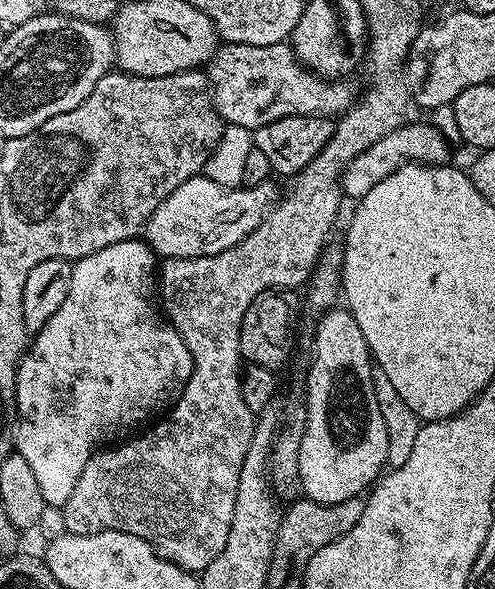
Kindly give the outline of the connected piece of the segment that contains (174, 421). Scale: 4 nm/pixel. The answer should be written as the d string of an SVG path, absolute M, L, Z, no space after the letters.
M397 24L393 32L379 34L377 44L369 44L367 62L371 65L371 83L367 91L360 98L358 95L357 101L338 115L325 148L321 148L321 152L309 160L306 168L290 179L291 191L284 196L283 203L276 210L275 207L268 209L247 238L217 256L162 259L157 270L161 310L171 327L181 336L185 348L189 348L189 356L195 367L189 380L183 384L181 393L166 411L167 418L160 417L160 422L152 430L144 429L140 438L131 438L124 446L115 446L112 450L103 448L91 455L77 480L77 488L73 488L73 496L69 496L61 508L62 529L66 533L96 534L102 530L129 532L133 536L141 536L141 540L150 544L166 562L192 572L201 572L213 564L217 556L221 556L229 540L239 483L245 478L243 461L251 450L257 422L257 416L249 412L245 404L245 396L241 396L241 320L245 312L249 312L249 304L253 304L259 295L282 291L282 286L302 287L310 279L321 249L328 241L327 233L339 218L341 179L347 165L358 154L365 152L365 148L381 140L381 136L389 136L389 132L397 128L420 121L421 107L412 91L407 91L399 75L399 65L406 60L407 53L412 53L420 29L421 24Z

